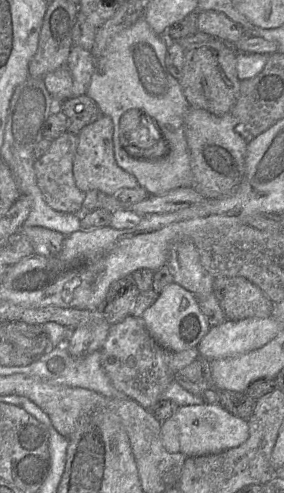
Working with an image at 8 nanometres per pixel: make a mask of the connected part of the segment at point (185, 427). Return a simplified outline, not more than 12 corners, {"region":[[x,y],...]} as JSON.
{"region":[[220,404],[179,406],[180,452],[220,453],[249,436]]}

